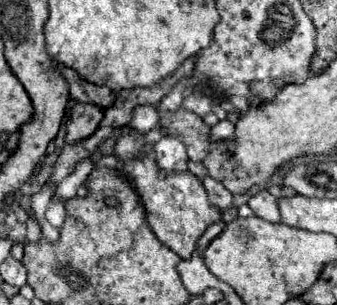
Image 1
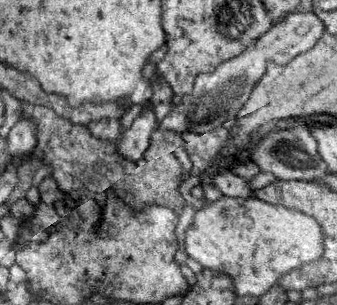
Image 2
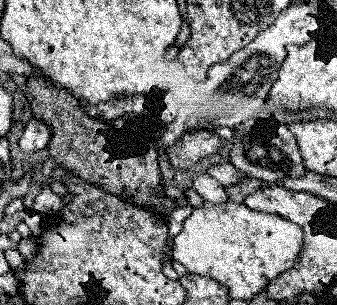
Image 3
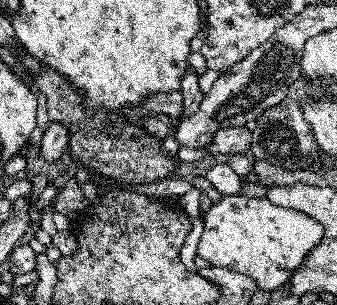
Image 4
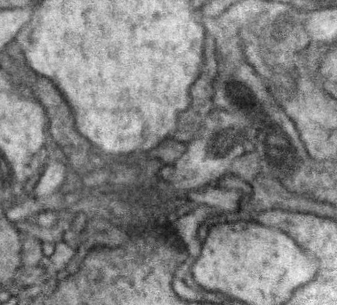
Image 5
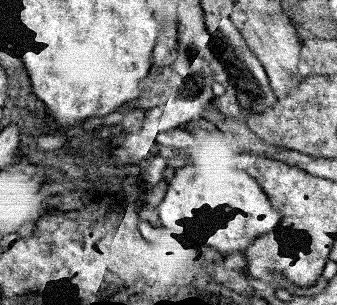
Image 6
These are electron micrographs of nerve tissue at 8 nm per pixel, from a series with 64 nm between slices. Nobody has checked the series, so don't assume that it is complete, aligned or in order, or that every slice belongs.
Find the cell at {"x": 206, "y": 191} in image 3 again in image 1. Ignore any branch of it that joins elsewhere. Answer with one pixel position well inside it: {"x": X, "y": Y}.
{"x": 265, "y": 206}

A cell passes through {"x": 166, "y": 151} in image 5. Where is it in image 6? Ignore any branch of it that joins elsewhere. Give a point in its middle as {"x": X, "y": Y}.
{"x": 133, "y": 122}

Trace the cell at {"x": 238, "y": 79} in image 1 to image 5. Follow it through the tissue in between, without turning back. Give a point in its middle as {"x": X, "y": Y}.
{"x": 283, "y": 28}

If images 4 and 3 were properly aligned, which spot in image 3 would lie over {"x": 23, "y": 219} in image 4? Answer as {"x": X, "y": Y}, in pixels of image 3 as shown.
{"x": 0, "y": 221}

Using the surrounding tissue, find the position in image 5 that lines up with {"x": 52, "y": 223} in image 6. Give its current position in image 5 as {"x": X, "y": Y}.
{"x": 100, "y": 260}

